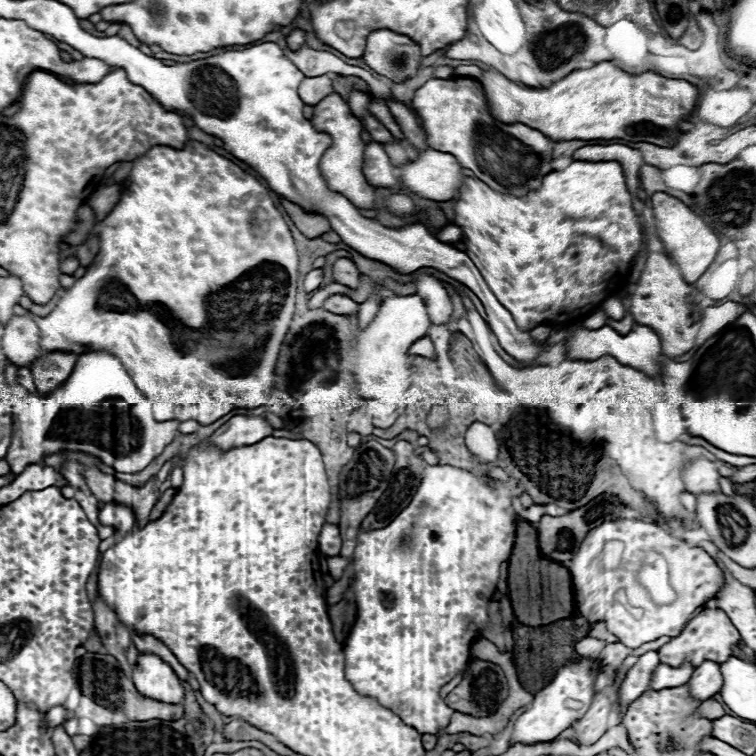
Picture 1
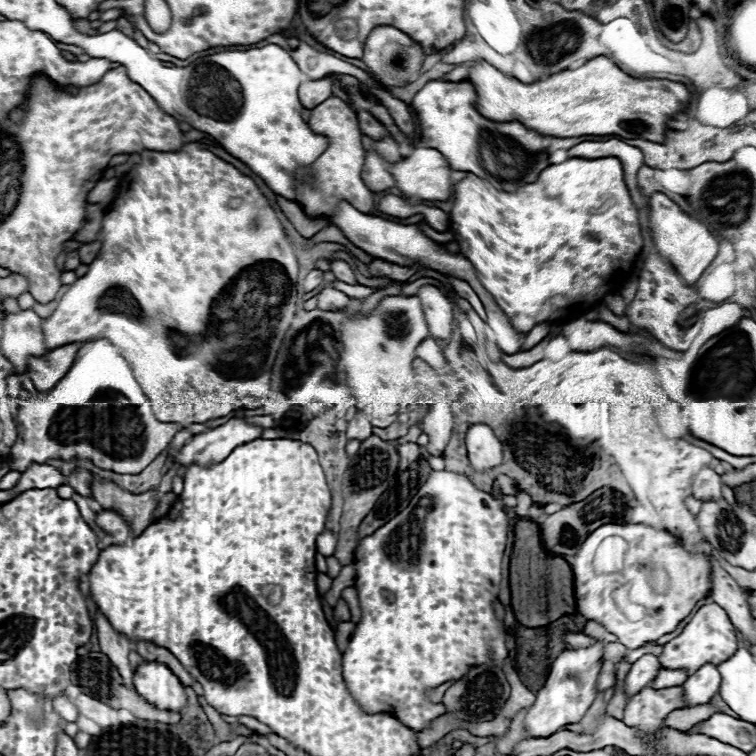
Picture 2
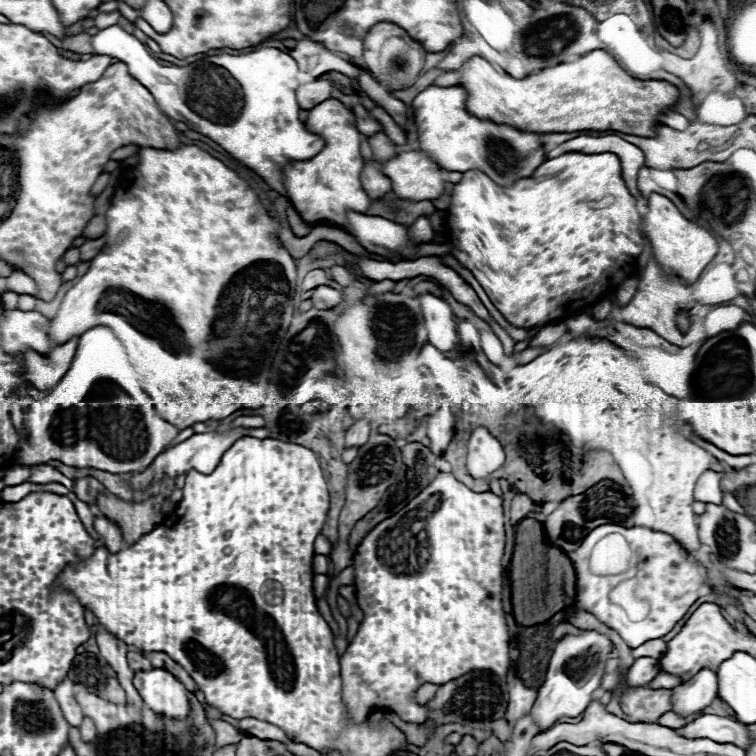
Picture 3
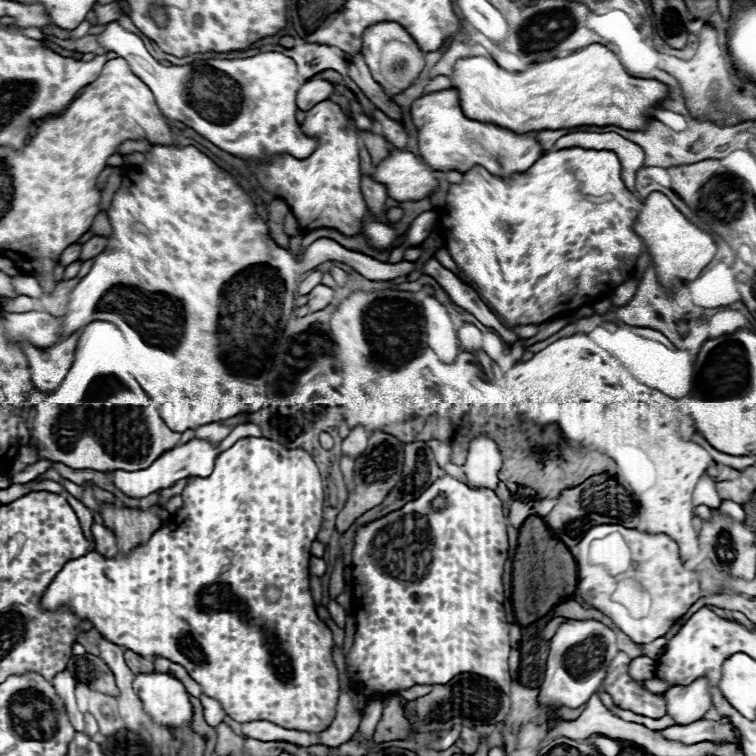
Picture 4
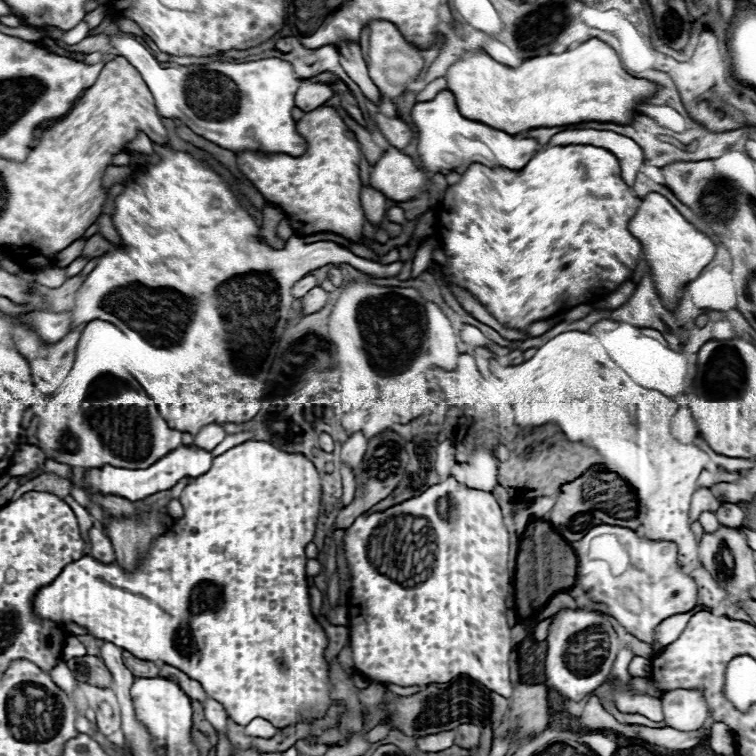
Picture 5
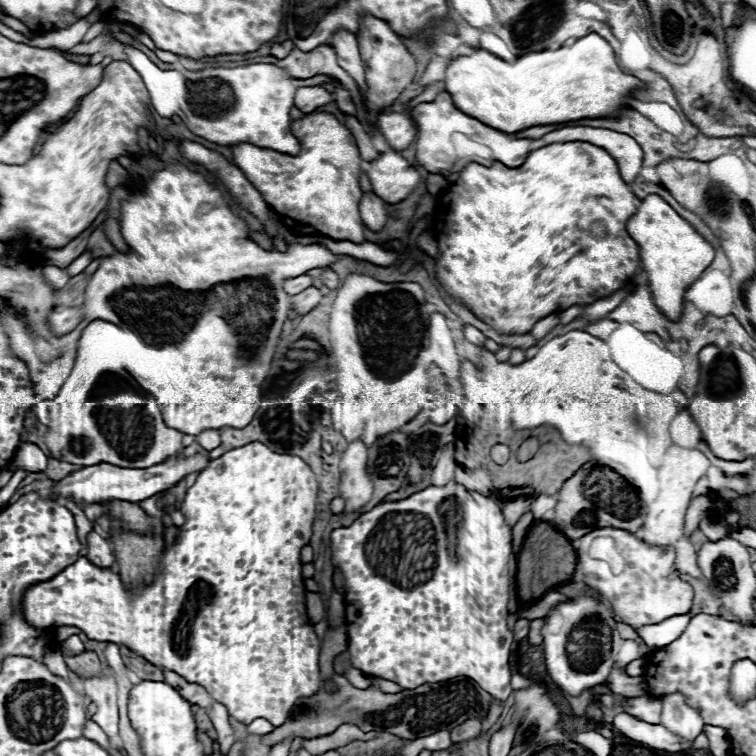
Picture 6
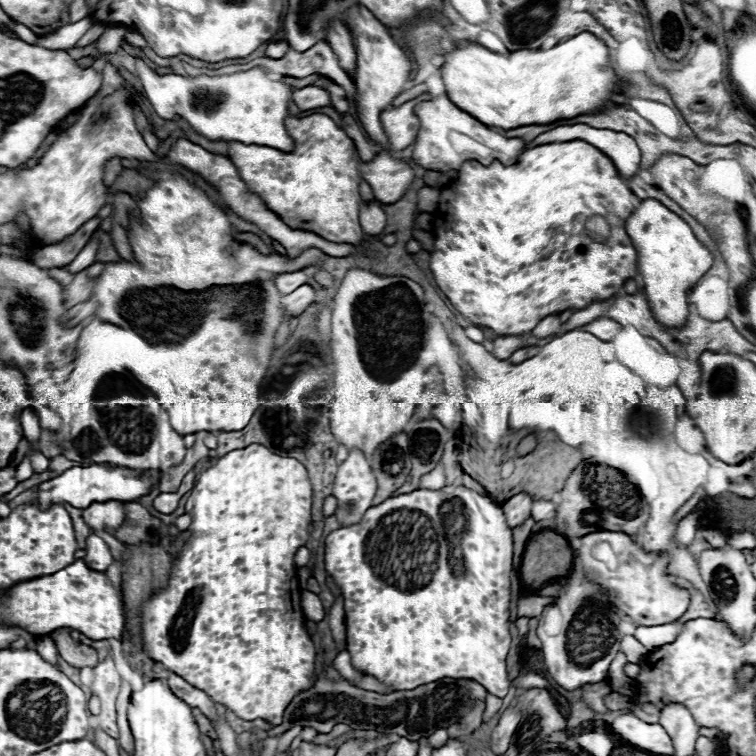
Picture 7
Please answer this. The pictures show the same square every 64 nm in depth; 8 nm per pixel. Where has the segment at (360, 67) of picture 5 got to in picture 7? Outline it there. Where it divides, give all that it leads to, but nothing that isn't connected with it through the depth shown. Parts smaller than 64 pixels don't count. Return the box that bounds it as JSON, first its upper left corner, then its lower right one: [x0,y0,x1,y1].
[326,22,356,74]

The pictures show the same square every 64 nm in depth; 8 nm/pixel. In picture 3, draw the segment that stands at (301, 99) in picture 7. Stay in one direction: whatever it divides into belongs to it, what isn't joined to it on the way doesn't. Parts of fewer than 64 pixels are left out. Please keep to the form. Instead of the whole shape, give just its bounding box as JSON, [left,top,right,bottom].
[296,78,332,110]

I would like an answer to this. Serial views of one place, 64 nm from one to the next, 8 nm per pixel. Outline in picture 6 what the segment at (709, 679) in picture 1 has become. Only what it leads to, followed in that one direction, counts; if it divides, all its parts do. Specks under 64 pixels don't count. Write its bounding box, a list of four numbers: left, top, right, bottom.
[662,692,704,742]

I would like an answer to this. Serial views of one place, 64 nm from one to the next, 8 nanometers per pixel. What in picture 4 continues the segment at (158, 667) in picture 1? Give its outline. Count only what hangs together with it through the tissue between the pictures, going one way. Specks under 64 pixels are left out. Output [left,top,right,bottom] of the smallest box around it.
[134,672,192,726]

